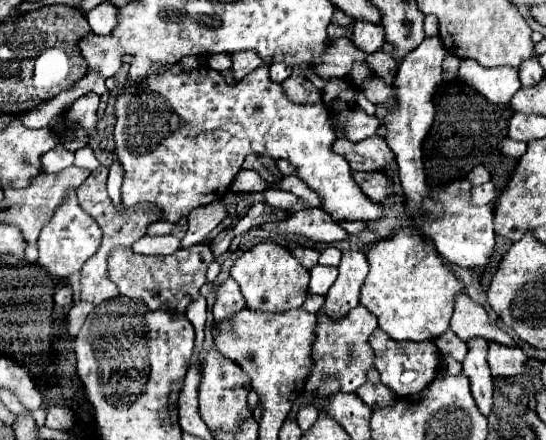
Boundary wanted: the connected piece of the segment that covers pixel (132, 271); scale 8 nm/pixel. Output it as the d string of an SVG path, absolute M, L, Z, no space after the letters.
M213 241L179 249L171 255L137 255L131 249L115 249L109 255L109 277L119 293L141 301L149 309L171 307L175 317L183 317L189 303L199 297L201 285L207 283L207 269L213 263Z

